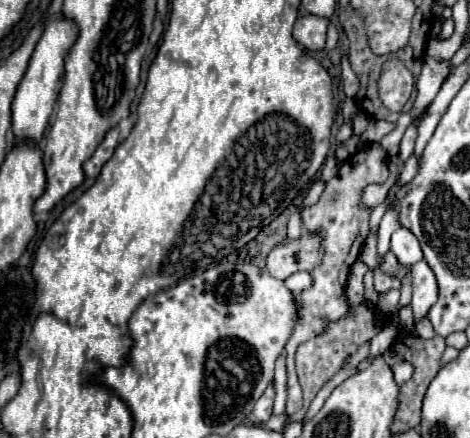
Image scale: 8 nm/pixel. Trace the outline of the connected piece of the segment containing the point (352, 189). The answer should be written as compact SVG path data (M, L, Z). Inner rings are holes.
M371 145L369 149L357 153L349 161L345 161L339 169L339 173L327 183L321 199L317 205L303 207L301 219L303 227L309 233L321 235L321 263L311 271L313 285L301 293L295 293L297 303L297 315L295 315L295 327L293 333L285 345L287 353L287 415L293 415L301 409L301 387L297 387L297 373L295 373L295 349L303 341L323 333L325 321L337 321L347 315L347 301L343 295L345 281L349 275L351 265L359 257L359 249L369 235L369 215L371 211L361 205L361 191L371 183L383 183L389 175L387 169L387 155L381 147Z

